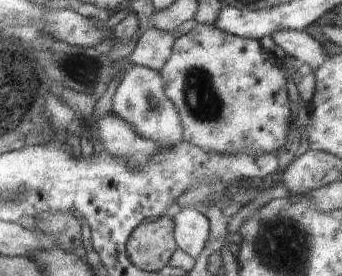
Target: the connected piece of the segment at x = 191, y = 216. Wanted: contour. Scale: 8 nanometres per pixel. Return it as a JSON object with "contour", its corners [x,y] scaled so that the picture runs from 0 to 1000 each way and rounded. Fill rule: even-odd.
{"contour":[[[567,750],[515,764],[509,793],[523,895],[564,935],[579,935],[611,873],[611,797]]]}

